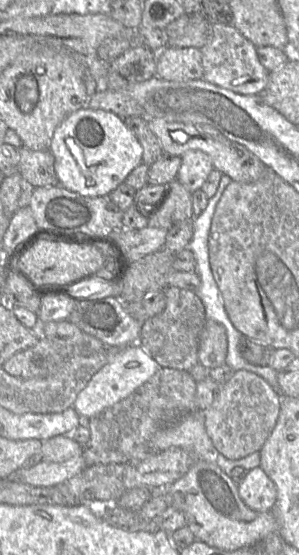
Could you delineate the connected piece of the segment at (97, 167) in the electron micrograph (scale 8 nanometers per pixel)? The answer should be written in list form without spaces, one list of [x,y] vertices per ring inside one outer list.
[[[87,106],[72,113],[60,123],[54,131],[49,150],[54,156],[58,185],[84,197],[109,196],[142,163],[143,155],[143,148],[138,139],[116,114],[93,110]]]

